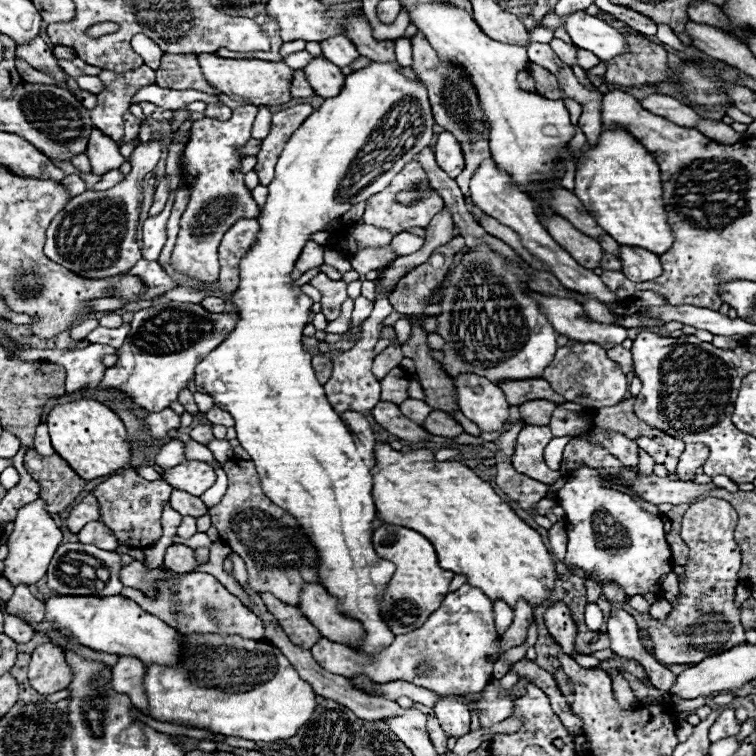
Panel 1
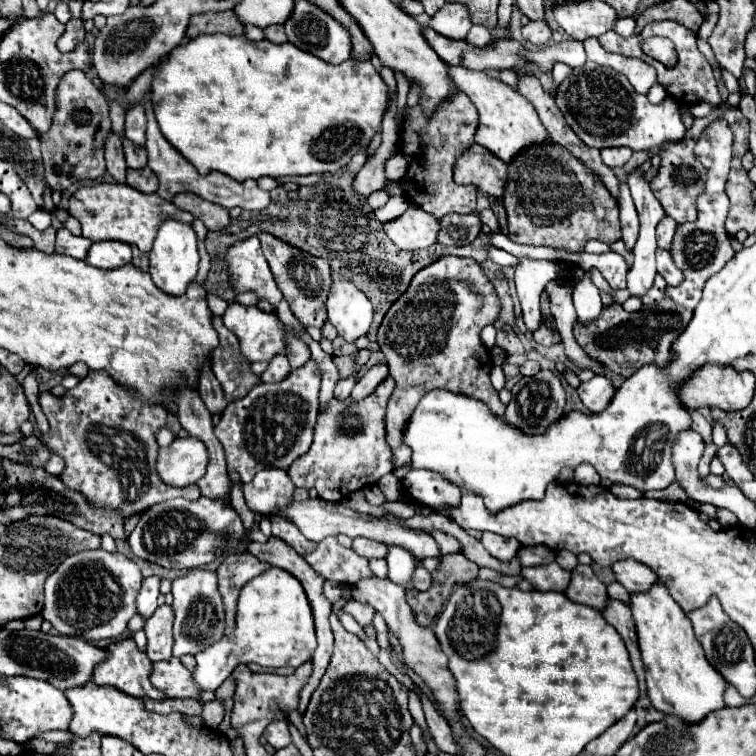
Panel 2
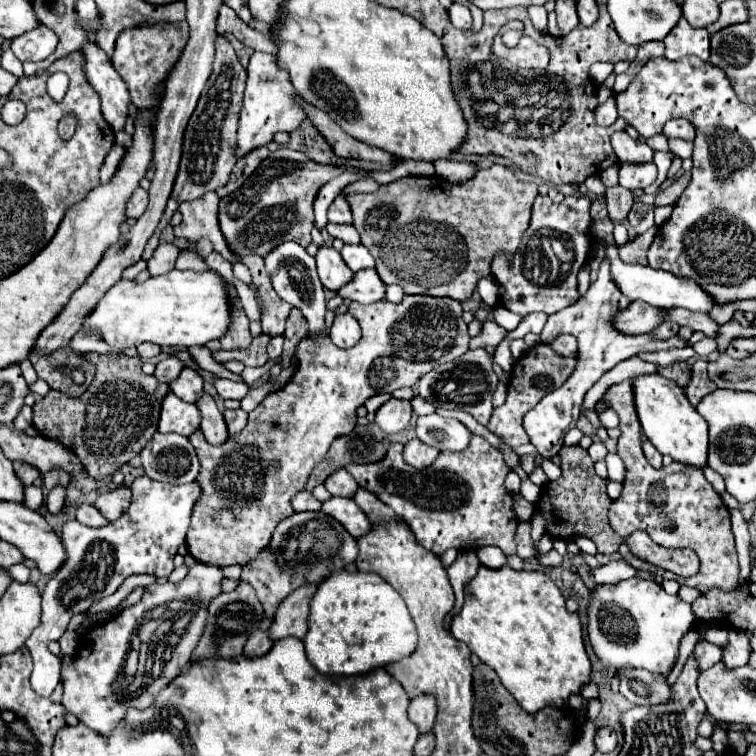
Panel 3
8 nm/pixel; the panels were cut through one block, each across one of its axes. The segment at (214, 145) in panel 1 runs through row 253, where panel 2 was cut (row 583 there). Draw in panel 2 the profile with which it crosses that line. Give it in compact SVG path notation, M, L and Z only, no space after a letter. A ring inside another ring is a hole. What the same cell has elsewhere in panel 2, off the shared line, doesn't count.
M194 568L172 582L172 610L174 610L174 656L196 654L216 644L224 636L224 602L218 592L216 572L208 568Z

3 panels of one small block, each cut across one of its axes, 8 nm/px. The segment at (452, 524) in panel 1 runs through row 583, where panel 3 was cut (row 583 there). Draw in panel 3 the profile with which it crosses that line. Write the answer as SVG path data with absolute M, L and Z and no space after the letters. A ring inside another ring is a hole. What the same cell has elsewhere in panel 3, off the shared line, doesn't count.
M480 566L474 580L468 582L468 590L470 594L464 594L462 610L452 618L452 636L466 642L470 652L498 672L502 684L526 712L534 714L544 706L564 706L570 694L580 692L580 688L590 682L592 666L584 648L582 624L576 614L566 612L564 596L548 574L538 570L518 572L510 566Z

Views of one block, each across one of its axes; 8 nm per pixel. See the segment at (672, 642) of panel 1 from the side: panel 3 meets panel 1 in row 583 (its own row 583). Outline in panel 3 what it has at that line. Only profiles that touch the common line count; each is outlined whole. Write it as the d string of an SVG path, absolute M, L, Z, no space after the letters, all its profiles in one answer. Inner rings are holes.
M624 380L620 384L610 386L600 404L608 404L620 416L620 438L618 438L618 456L626 464L624 488L618 500L610 504L610 526L620 534L628 536L636 530L648 532L648 536L666 548L692 548L700 558L700 572L688 580L676 576L668 570L648 564L646 560L634 556L626 544L620 546L622 558L638 570L648 570L668 580L676 580L678 584L686 584L690 588L700 590L702 594L718 588L718 590L736 590L738 586L738 556L734 546L734 536L730 530L730 514L720 494L712 490L712 484L704 478L702 470L696 466L684 466L682 462L672 462L660 469L652 468L642 454L642 428L634 408L632 382Z

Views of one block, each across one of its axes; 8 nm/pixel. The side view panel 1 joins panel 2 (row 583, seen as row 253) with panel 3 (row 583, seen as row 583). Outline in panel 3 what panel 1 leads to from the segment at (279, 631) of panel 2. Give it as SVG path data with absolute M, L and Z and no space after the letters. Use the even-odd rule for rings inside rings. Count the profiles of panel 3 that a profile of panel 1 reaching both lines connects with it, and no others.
M338 572L328 576L314 592L310 600L310 616L308 616L308 634L304 638L308 660L326 676L360 676L374 668L386 666L388 662L396 662L416 648L416 628L404 606L404 600L384 578L372 572Z

